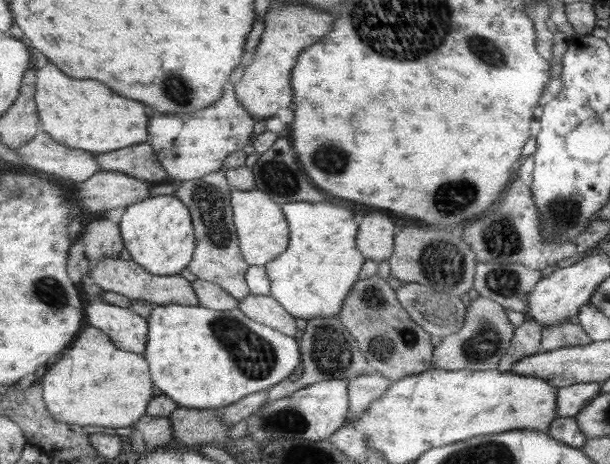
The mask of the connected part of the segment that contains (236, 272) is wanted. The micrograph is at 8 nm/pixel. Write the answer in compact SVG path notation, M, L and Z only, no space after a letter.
M224 170L212 172L203 176L178 183L175 194L191 210L197 245L195 257L188 268L197 279L214 282L222 286L228 294L232 294L238 302L244 301L250 294L247 284L247 273L251 263L244 259L241 250L239 233L235 225L232 204L232 185Z

